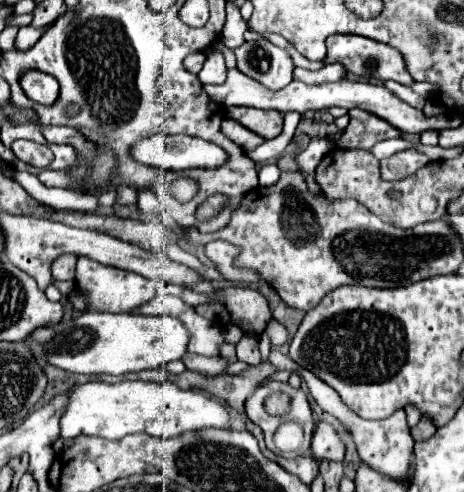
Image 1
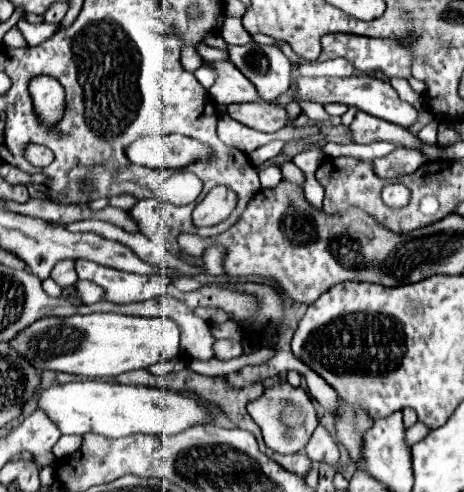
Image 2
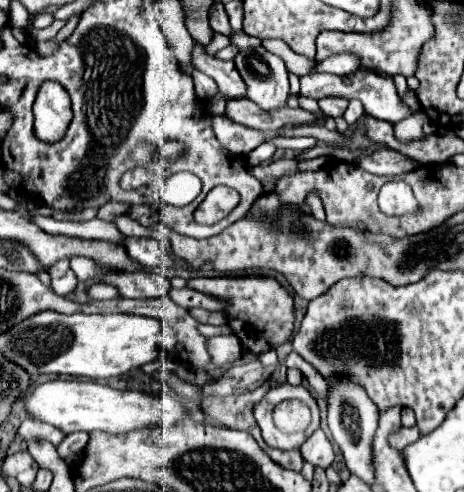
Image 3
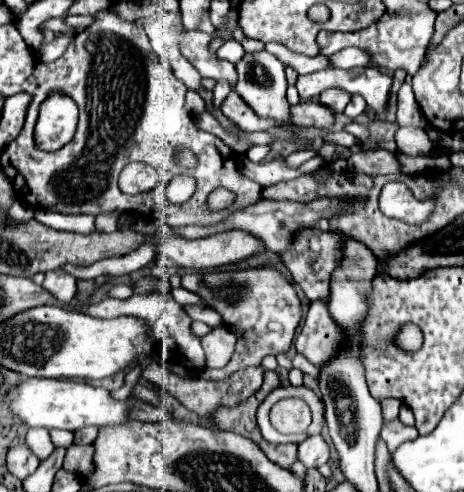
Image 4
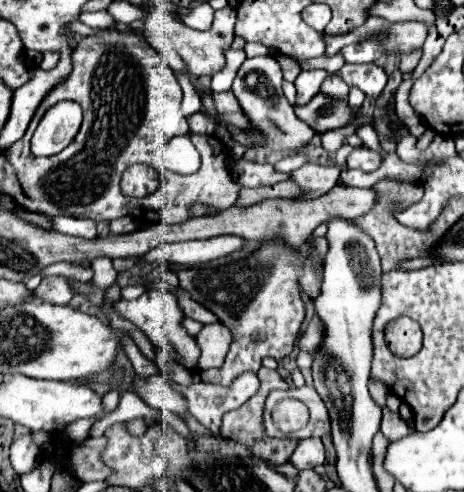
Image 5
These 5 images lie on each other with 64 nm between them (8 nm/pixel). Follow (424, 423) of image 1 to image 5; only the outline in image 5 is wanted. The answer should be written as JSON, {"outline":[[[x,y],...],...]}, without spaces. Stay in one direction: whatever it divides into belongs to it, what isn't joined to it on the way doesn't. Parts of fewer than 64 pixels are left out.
{"outline":[[[388,410],[382,412],[382,428],[380,430],[384,432],[384,436],[388,440],[400,440],[402,436],[412,432],[398,412],[388,412]]]}

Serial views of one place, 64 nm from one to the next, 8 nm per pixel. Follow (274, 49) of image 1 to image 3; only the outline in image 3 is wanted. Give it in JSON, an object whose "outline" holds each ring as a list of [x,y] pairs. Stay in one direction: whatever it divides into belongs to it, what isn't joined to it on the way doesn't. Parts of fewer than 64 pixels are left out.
{"outline":[[[264,46],[240,50],[234,60],[244,84],[248,86],[246,98],[262,110],[282,108],[288,100],[288,70],[276,54],[270,54]]]}

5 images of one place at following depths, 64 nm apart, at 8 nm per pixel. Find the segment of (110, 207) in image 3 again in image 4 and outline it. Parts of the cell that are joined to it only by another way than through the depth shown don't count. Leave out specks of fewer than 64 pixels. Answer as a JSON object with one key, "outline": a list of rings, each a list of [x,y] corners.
{"outline":[[[121,213],[100,214],[95,218],[95,227],[101,233],[111,233],[118,229],[117,220]]]}

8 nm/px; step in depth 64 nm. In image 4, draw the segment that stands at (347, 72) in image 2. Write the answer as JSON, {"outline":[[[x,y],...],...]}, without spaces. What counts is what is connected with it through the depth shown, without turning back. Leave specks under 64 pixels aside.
{"outline":[[[344,48],[330,56],[330,62],[334,68],[356,68],[356,66],[368,66],[370,56],[368,52],[360,52],[360,48]]]}

